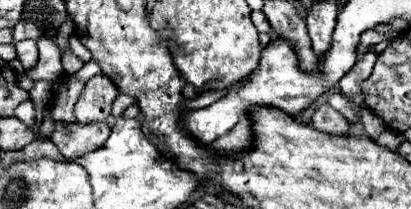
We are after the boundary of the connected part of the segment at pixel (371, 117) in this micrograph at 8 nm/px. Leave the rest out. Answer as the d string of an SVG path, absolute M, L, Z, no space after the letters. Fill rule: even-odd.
M363 108L363 110L361 110L361 124L365 126L367 136L369 136L369 138L373 138L373 140L377 140L377 138L379 138L379 134L385 130L383 120L381 120L379 116L375 116L375 114L373 114L371 110L367 110L367 108Z

